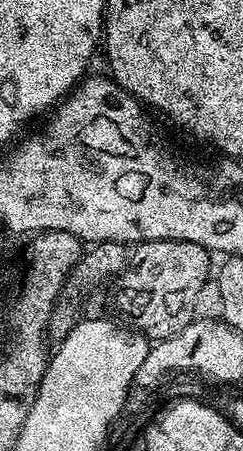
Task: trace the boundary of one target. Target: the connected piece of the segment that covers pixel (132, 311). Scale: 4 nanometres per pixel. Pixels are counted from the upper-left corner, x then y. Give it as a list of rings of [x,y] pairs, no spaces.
[[[152,240],[136,245],[116,277],[113,304],[123,315],[130,316],[132,327],[144,332],[150,341],[171,338],[195,319],[197,295],[204,290],[205,279],[211,276],[209,259],[209,249],[195,242]]]

